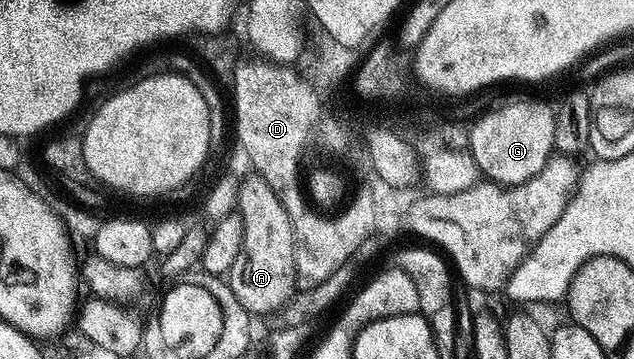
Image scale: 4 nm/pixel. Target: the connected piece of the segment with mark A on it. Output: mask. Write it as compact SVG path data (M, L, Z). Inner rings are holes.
M250 173L238 184L236 214L244 223L244 243L228 276L232 293L251 316L266 315L269 311L281 312L294 294L298 279L294 268L292 221L288 213L284 213L284 205L272 185L256 173Z

